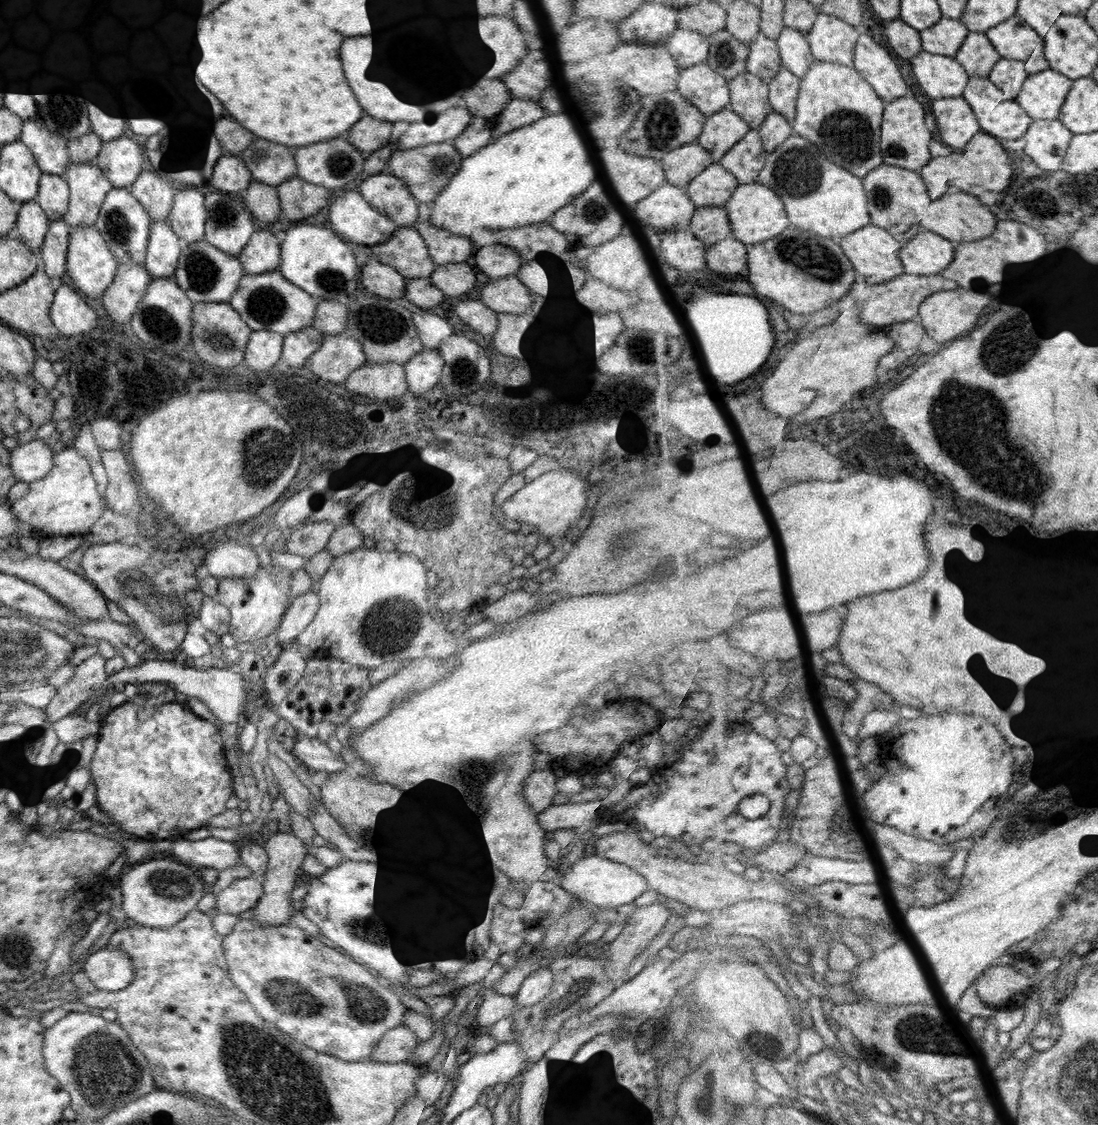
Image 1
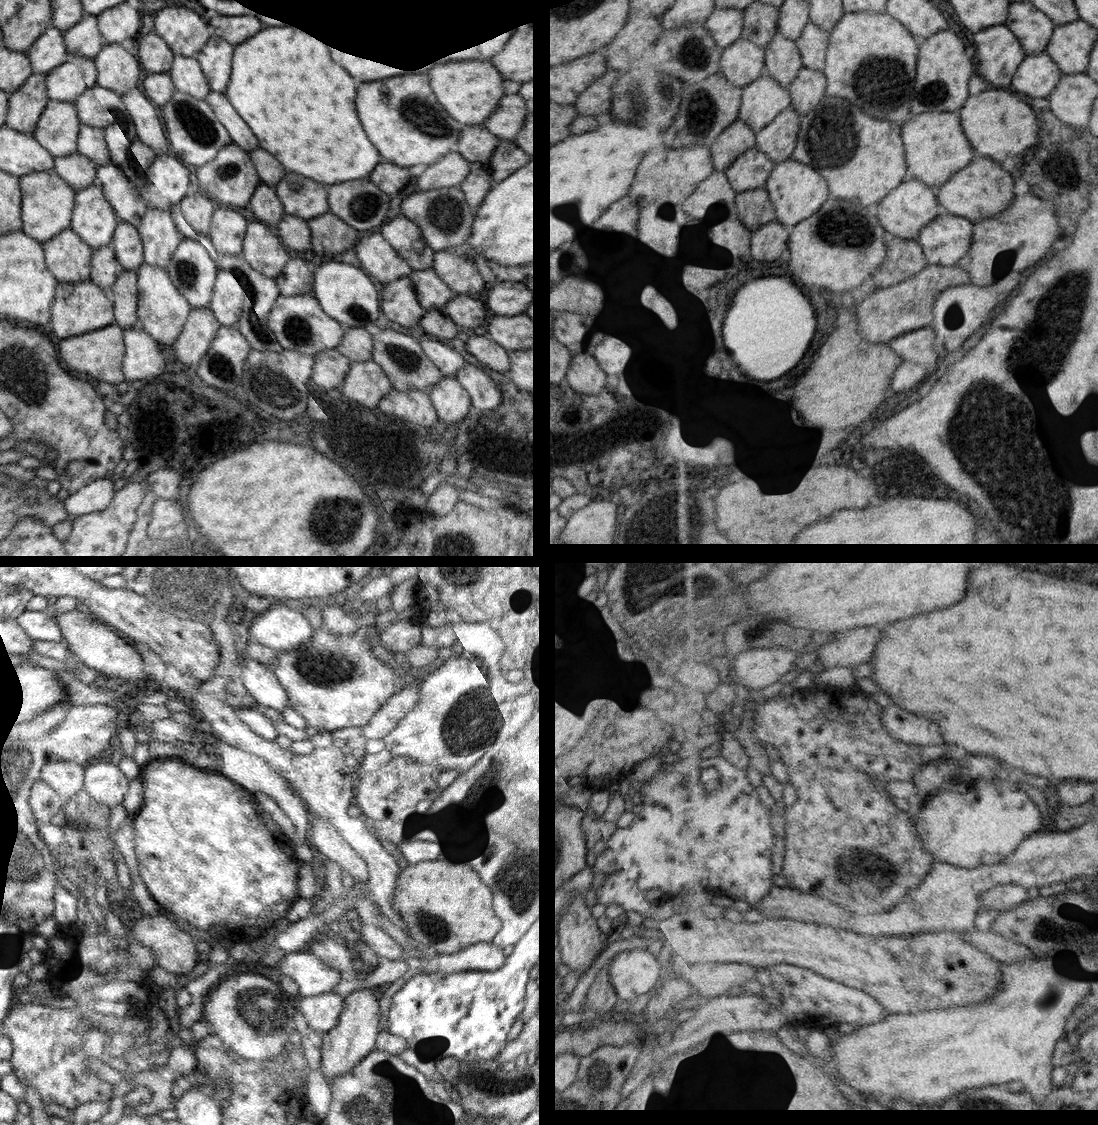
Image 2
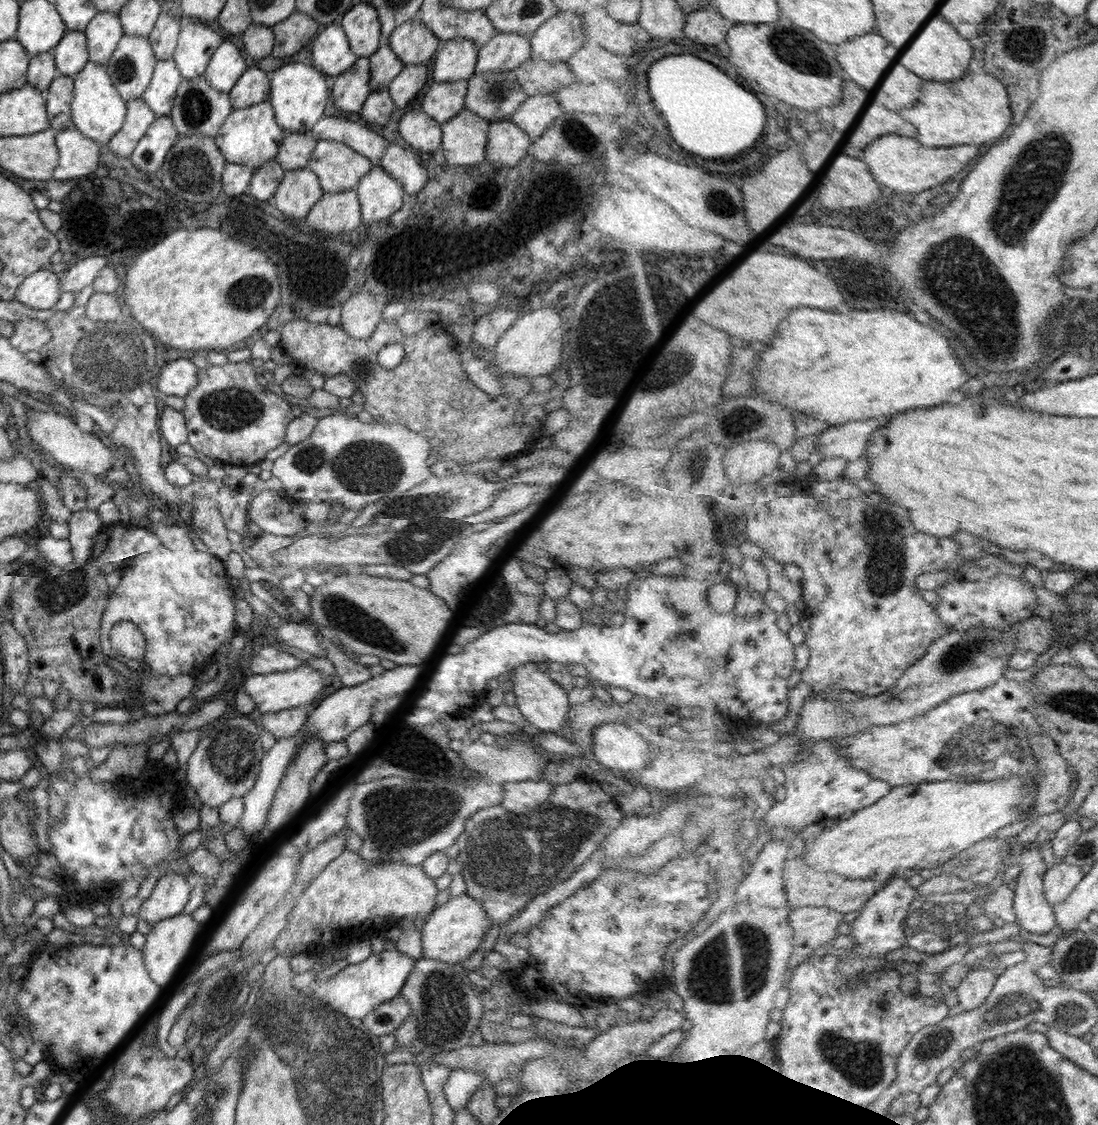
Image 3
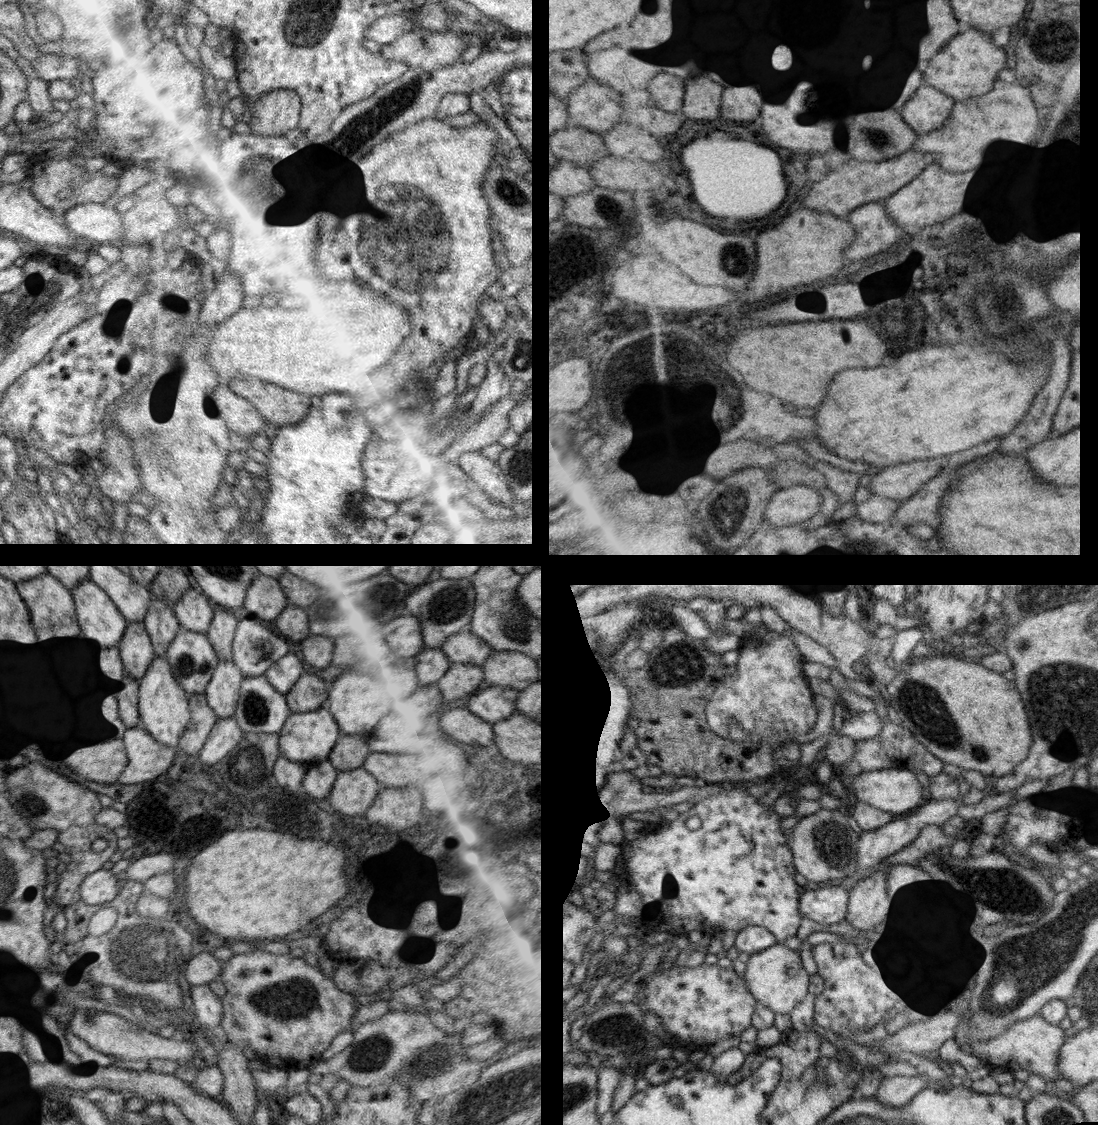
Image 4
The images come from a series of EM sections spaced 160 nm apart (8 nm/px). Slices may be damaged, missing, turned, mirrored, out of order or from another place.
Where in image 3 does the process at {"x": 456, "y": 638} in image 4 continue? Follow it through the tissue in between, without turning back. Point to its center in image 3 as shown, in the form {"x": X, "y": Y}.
{"x": 411, "y": 42}

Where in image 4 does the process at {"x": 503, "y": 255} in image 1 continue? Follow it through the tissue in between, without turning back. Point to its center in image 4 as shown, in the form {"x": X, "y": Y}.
{"x": 509, "y": 669}

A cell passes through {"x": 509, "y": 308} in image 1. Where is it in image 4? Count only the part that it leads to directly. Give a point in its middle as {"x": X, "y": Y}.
{"x": 495, "y": 703}

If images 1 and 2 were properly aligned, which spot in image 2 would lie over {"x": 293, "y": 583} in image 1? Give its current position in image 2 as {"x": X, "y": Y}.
{"x": 372, "y": 684}

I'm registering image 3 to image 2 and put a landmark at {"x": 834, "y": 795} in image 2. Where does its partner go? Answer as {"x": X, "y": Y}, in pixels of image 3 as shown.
{"x": 844, "y": 604}

